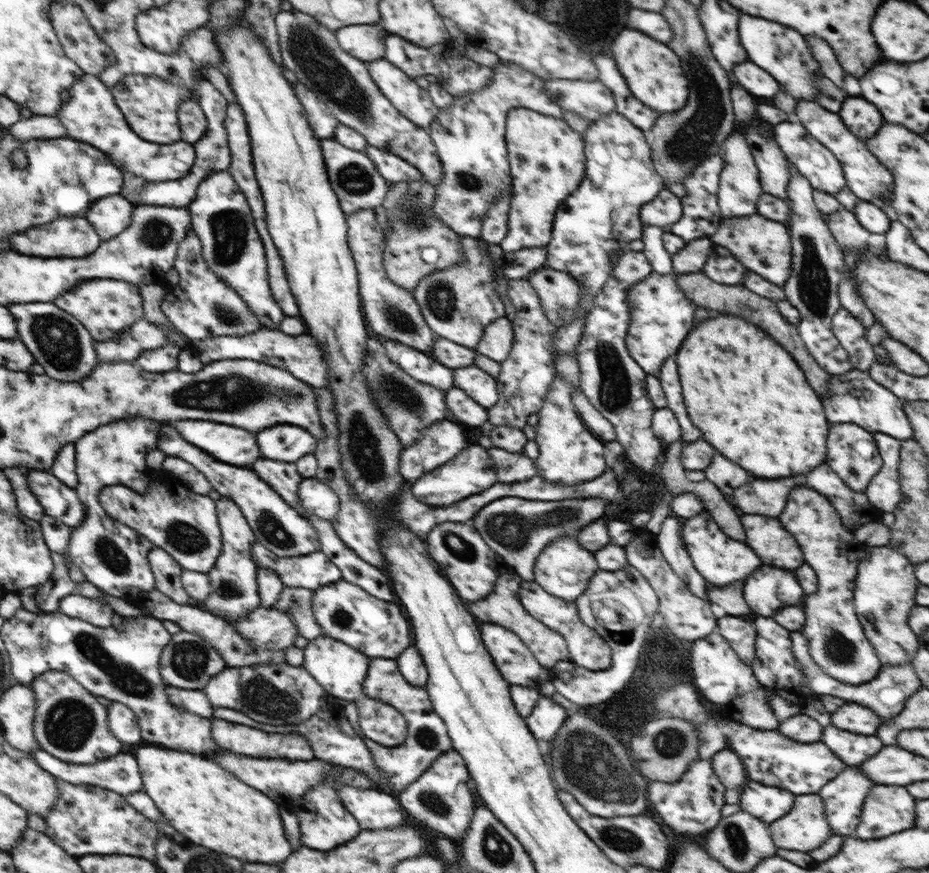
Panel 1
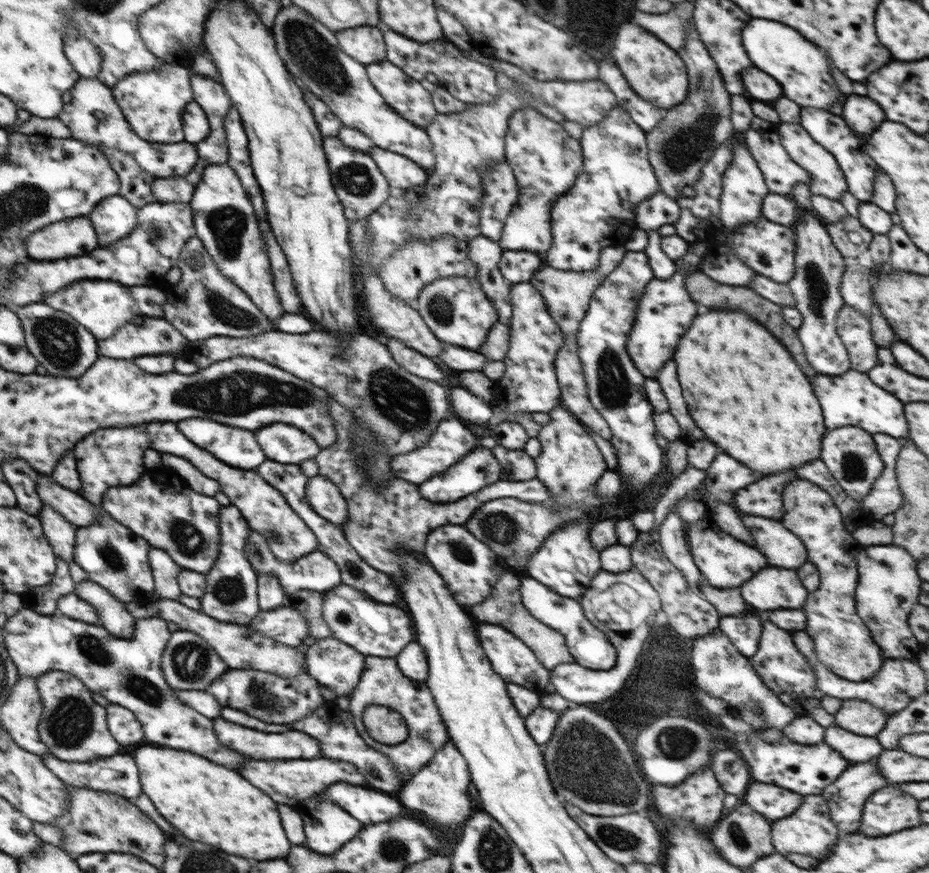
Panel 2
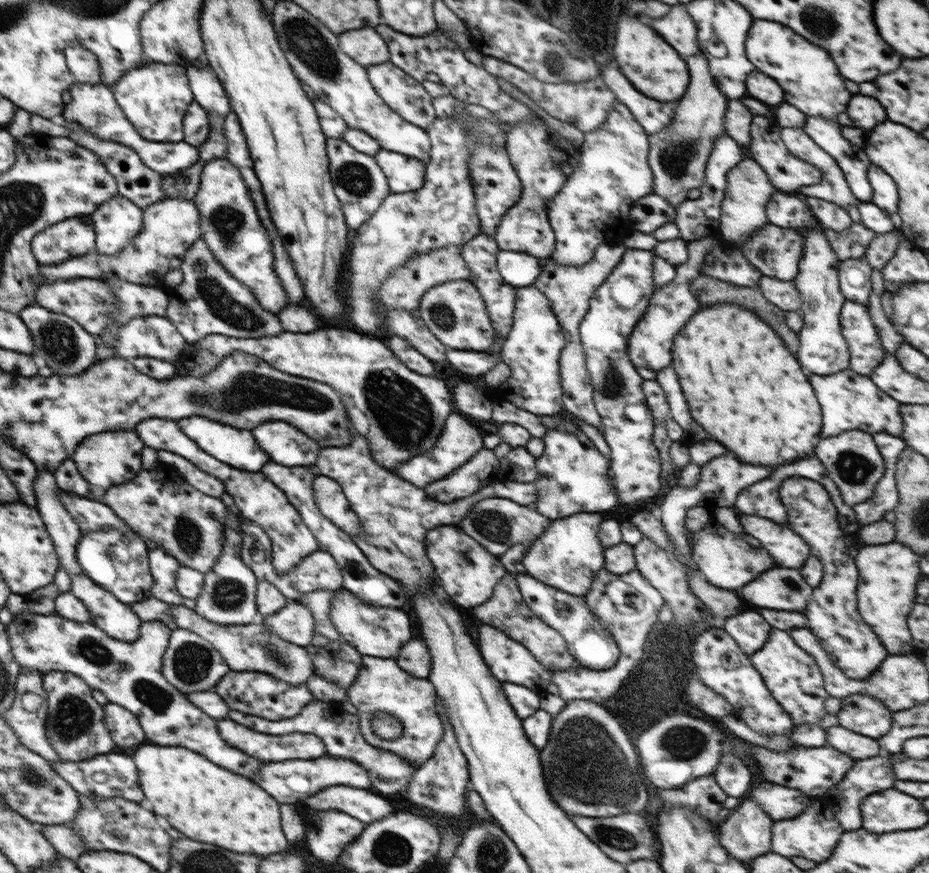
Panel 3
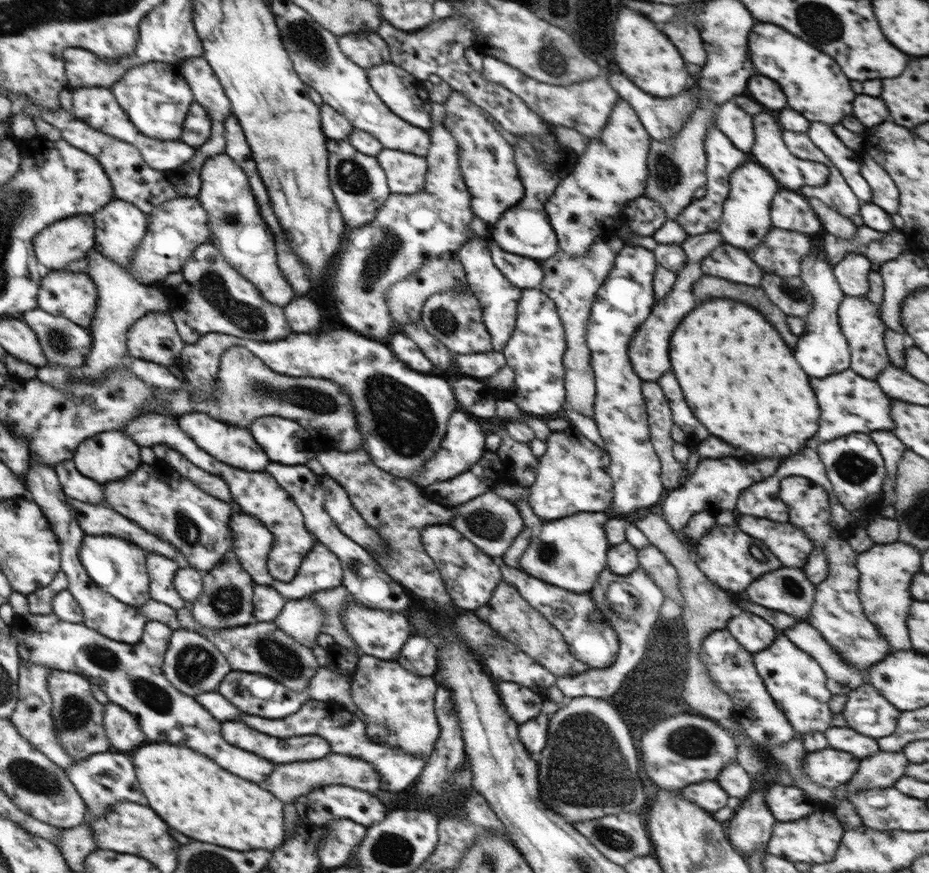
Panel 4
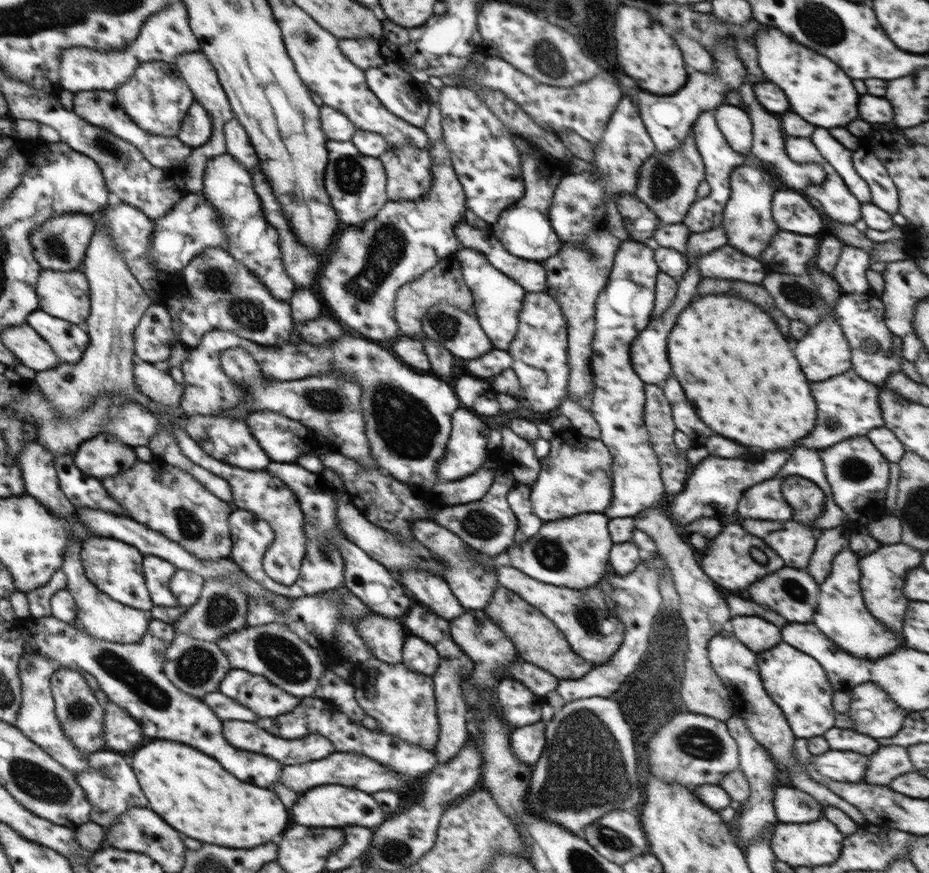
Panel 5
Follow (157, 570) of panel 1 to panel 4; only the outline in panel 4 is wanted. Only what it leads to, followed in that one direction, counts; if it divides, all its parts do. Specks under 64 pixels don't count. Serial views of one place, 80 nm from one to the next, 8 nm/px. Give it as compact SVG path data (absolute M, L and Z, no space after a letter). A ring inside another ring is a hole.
M147 553L147 572L150 578L149 595L178 610L184 607L185 600L176 592L173 580L179 570L178 564L167 556Z

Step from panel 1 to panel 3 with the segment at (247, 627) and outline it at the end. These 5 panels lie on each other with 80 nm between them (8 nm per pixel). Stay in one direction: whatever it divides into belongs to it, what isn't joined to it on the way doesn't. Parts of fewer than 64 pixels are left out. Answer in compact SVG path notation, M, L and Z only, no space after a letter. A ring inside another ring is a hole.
M297 601L286 603L278 612L259 618L269 630L296 646L308 647L314 636L314 619L307 606Z

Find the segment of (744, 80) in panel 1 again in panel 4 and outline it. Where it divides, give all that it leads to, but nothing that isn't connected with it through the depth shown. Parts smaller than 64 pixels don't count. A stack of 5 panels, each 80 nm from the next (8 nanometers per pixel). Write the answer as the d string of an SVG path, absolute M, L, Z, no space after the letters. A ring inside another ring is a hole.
M754 72L748 79L747 90L752 99L764 106L769 112L777 113L788 105L788 100L782 93L781 86L758 72Z

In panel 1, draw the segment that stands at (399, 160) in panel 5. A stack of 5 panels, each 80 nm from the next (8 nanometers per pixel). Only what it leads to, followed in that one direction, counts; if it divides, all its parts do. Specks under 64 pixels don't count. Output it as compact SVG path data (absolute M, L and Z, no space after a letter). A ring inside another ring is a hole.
M370 145L365 148L364 152L373 162L380 176L383 176L390 183L423 179L423 174L416 167L395 154Z

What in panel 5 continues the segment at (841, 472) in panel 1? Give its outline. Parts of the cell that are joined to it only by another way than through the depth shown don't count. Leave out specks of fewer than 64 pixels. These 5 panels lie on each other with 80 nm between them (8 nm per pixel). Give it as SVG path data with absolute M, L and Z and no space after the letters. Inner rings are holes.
M864 436L842 440L834 446L817 450L824 466L824 472L832 490L834 502L847 514L849 521L856 521L866 527L872 521L886 516L886 492L888 489L889 463Z

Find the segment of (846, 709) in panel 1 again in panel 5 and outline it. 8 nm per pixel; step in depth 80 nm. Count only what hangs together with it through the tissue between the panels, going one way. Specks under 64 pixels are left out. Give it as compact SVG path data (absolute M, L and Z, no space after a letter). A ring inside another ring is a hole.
M865 682L855 686L849 693L850 701L850 718L854 720L853 729L860 734L872 736L872 738L892 738L896 732L900 732L904 718L909 712L904 711L889 696L886 696L876 683Z

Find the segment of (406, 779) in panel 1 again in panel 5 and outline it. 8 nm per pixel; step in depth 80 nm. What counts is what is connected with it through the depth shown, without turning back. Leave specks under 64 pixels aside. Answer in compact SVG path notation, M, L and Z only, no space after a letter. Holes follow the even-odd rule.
M372 655L367 661L354 665L350 683L355 688L356 700L364 713L377 720L376 732L391 734L397 740L398 738L399 740L405 740L426 750L435 748L435 744L439 739L440 727L435 701L435 684L431 676L408 670L403 663L390 664L382 662Z

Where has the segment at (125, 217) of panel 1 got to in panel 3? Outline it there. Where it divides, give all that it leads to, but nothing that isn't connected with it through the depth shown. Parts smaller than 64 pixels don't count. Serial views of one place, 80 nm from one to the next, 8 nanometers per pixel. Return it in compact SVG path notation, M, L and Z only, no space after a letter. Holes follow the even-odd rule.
M119 194L102 203L91 216L96 234L95 250L107 255L120 252L142 228L143 210Z

